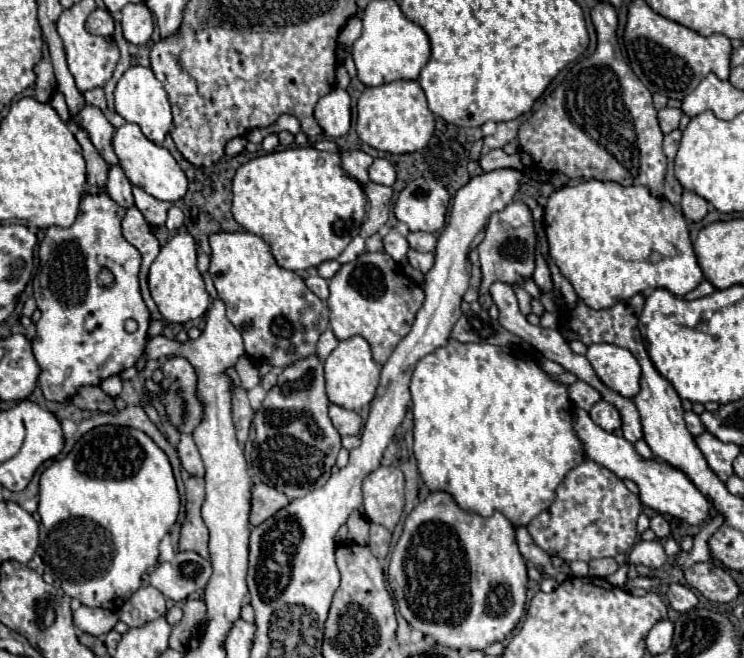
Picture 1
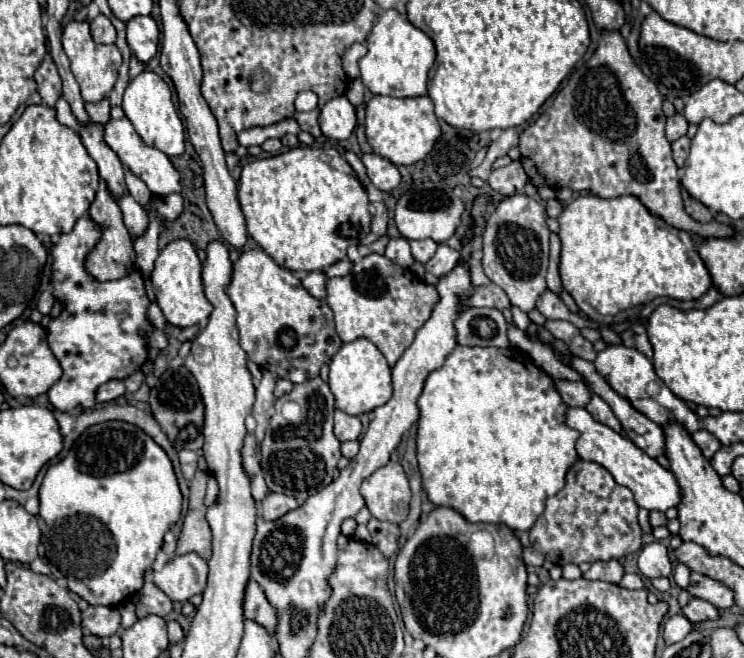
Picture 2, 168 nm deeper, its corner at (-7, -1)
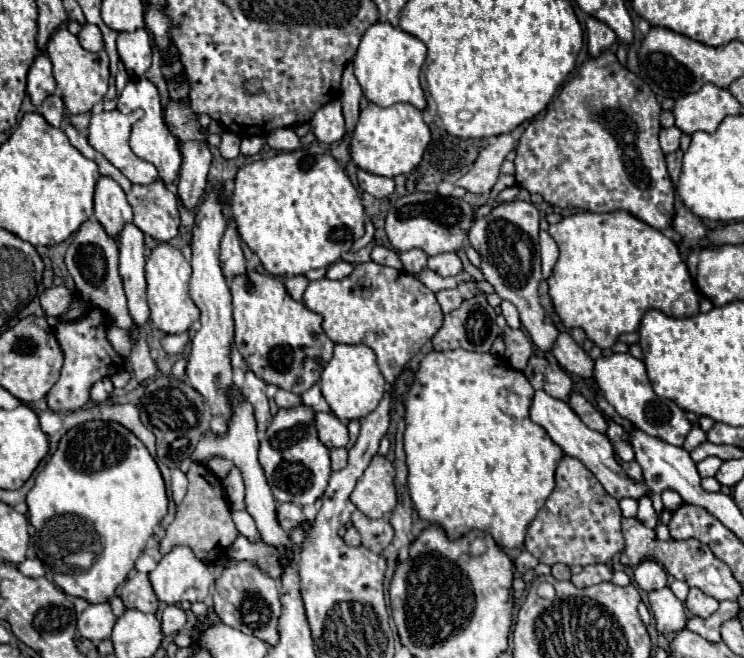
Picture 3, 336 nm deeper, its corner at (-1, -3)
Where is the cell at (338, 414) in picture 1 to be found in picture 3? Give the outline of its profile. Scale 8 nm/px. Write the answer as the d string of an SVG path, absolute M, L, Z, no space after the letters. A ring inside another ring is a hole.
M317 412L315 422L317 422L317 430L319 430L319 440L327 448L337 448L337 446L349 444L349 430L347 430L345 422L341 422L335 414Z

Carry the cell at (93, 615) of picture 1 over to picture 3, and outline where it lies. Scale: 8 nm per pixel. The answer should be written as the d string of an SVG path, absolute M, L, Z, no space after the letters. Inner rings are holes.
M91 604L77 618L77 630L83 638L101 642L111 636L117 618L111 612L109 604Z

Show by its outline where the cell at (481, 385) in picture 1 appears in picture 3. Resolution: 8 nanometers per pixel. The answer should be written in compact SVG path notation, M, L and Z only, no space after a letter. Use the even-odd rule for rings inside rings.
M467 350L429 352L421 360L419 370L415 374L415 382L413 382L413 386L409 388L409 392L405 396L405 422L407 422L407 428L405 428L405 454L407 454L407 468L409 468L407 486L409 486L409 494L411 494L413 506L419 512L419 516L423 520L429 520L429 522L441 526L451 540L463 536L469 530L483 530L483 532L491 534L501 548L519 548L519 546L523 546L527 526L535 518L539 508L543 508L549 494L553 492L553 488L555 488L555 470L557 470L559 460L565 456L563 448L559 444L555 444L547 436L547 432L531 420L529 408L531 408L533 394L535 394L535 390L533 390L533 386L529 384L529 380L525 378L525 374L521 370L511 368L503 358L497 358L489 352L467 352Z

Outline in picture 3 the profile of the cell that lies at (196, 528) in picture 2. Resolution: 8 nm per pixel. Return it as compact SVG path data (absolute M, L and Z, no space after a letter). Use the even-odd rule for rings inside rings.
M193 462L189 466L187 478L189 478L187 494L185 494L183 502L179 504L177 516L175 516L173 524L167 528L167 534L161 540L159 550L161 550L161 554L169 554L175 546L183 544L183 546L189 546L199 560L215 562L235 542L235 538L239 536L239 530L235 528L231 514L229 514L229 506L223 500L221 480L205 464L199 464L199 462Z

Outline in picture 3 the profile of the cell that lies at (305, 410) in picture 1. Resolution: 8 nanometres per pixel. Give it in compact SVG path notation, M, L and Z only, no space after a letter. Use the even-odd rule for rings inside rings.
M305 404L295 408L279 408L265 432L265 438L261 440L259 464L267 470L267 482L277 502L307 506L323 496L331 476L331 460L329 448L321 444L317 436L315 410Z

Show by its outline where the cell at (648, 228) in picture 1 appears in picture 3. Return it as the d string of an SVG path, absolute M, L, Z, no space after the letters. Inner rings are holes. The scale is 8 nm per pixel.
M625 210L595 214L595 212L575 212L563 216L561 222L549 226L549 234L559 246L559 260L549 278L549 296L553 300L555 312L567 330L579 326L585 330L587 338L599 348L611 348L619 334L635 332L643 314L649 308L661 310L667 316L682 318L697 314L699 292L693 278L683 262L677 244L663 232L641 222Z

